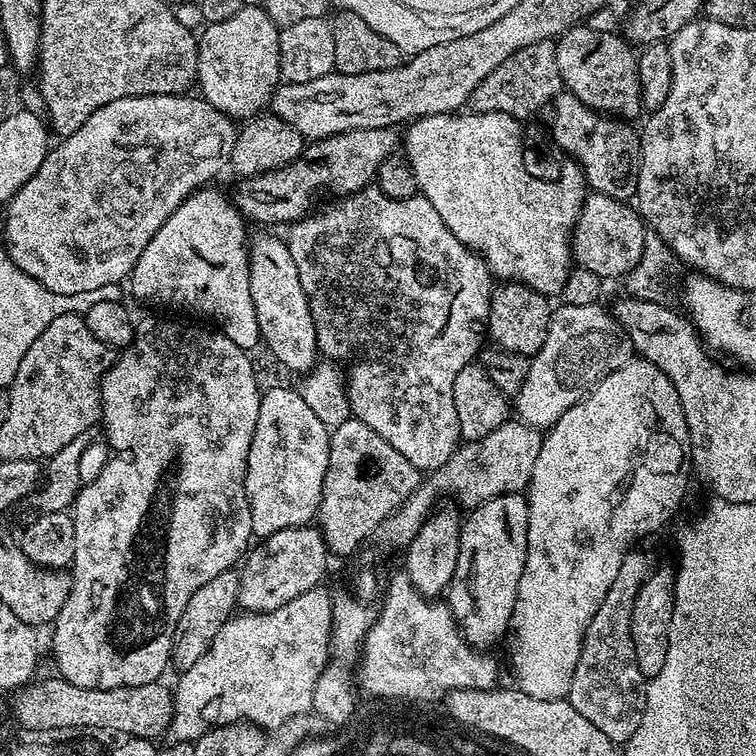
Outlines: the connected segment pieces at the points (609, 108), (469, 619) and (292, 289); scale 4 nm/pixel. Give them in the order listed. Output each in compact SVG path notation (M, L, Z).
M581 22L568 28L555 41L558 58L558 74L560 83L567 91L573 92L586 106L595 112L603 112L617 118L633 118L641 115L640 83L638 82L638 52L623 35L615 36L612 32L603 32L600 28L587 28Z
M507 493L505 496L490 498L490 502L471 509L463 517L460 526L458 566L454 570L452 583L448 585L446 603L456 626L472 640L487 643L489 640L509 635L514 614L514 602L518 598L518 582L526 566L528 545L528 501L521 493Z
M255 235L249 243L248 263L250 294L254 301L261 341L288 369L299 374L311 371L318 360L317 332L301 279L298 278L298 268L287 243L281 237Z

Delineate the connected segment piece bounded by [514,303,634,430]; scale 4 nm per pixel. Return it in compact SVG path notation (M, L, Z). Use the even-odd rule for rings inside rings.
M561 303L559 307L546 330L546 342L542 342L542 350L531 357L530 374L526 374L526 382L522 382L522 390L514 398L514 412L519 421L539 430L551 428L570 406L584 399L589 389L634 356L627 338L612 340L614 319L607 307L600 308L599 303L590 306Z

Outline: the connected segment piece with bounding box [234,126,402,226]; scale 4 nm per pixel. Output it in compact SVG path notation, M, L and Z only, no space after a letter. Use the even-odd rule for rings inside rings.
M393 126L355 128L309 143L299 160L291 160L286 166L263 172L260 176L243 177L236 188L234 203L241 216L260 224L287 226L303 220L313 211L312 203L320 191L333 192L336 198L365 191L377 179L384 160L397 151L401 140L401 129Z

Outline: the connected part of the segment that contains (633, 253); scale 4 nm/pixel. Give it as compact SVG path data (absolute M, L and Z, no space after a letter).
M589 191L572 230L572 259L579 267L601 278L624 278L638 266L642 258L645 231L646 225L631 203L615 200L601 192Z

